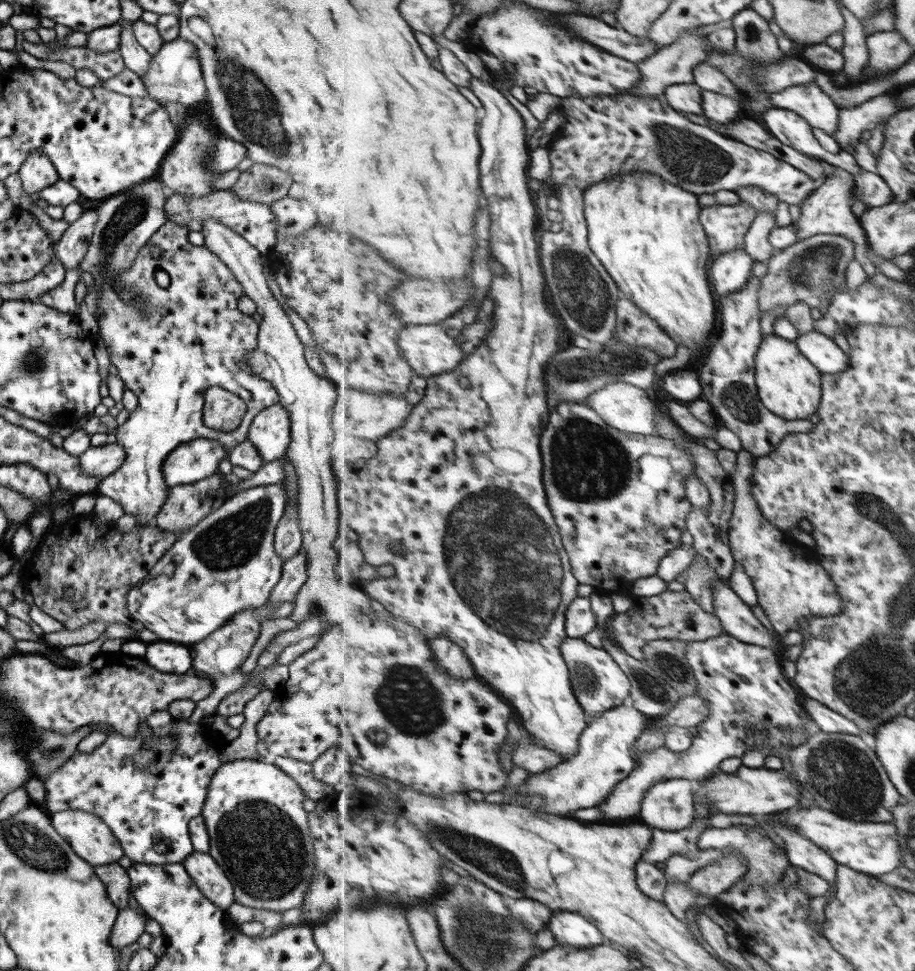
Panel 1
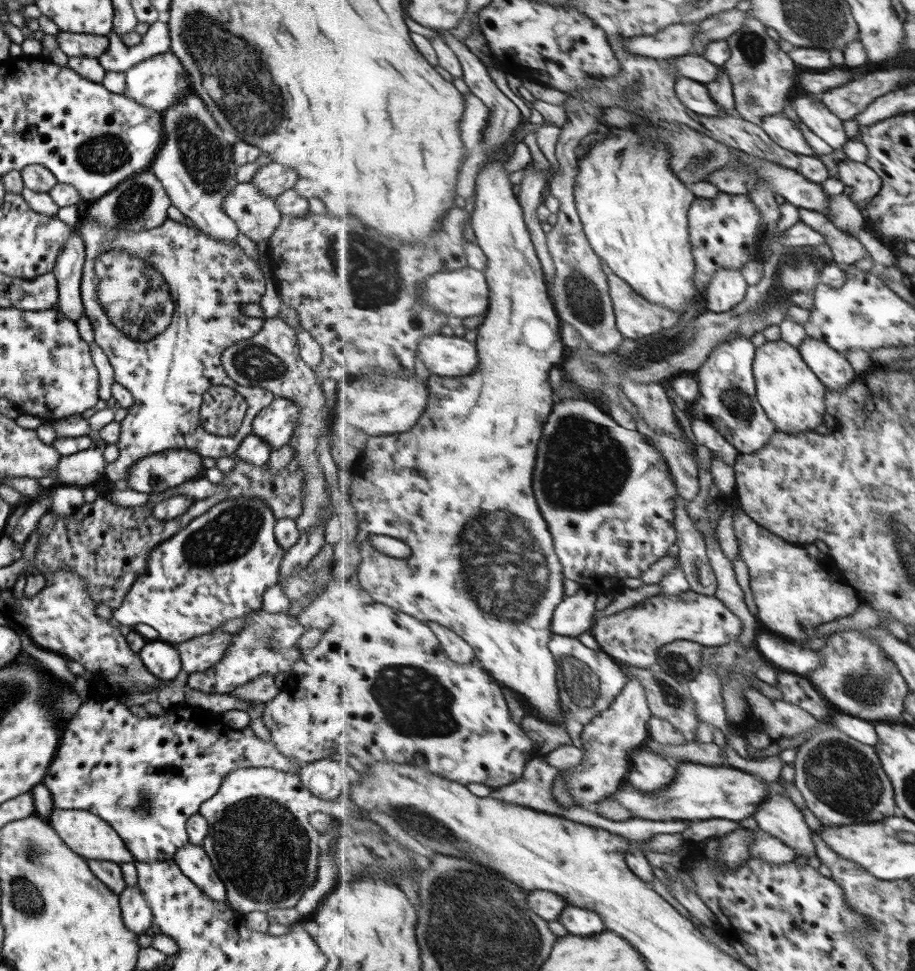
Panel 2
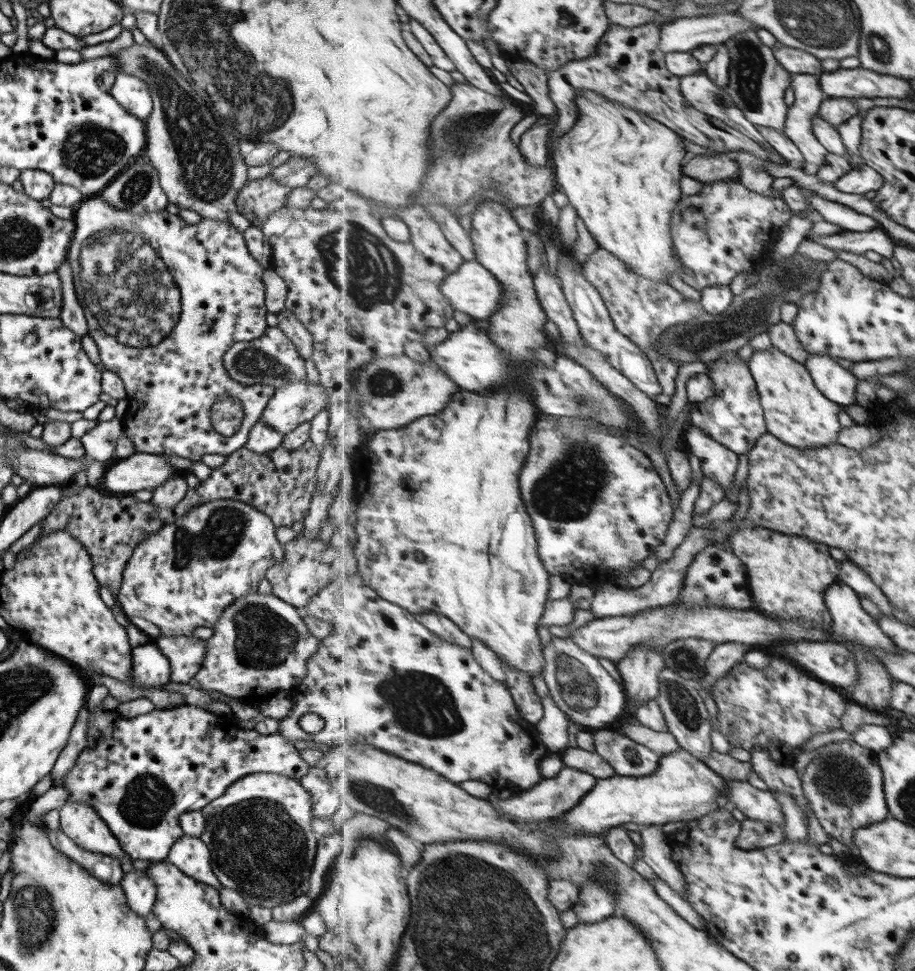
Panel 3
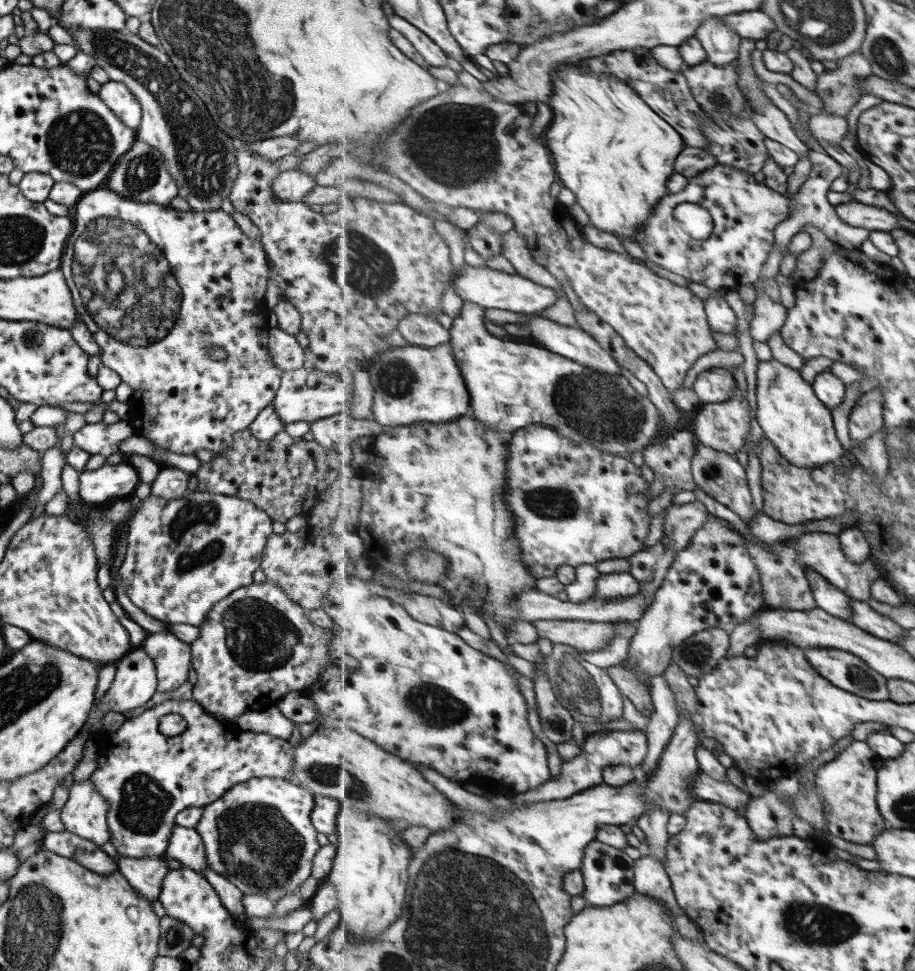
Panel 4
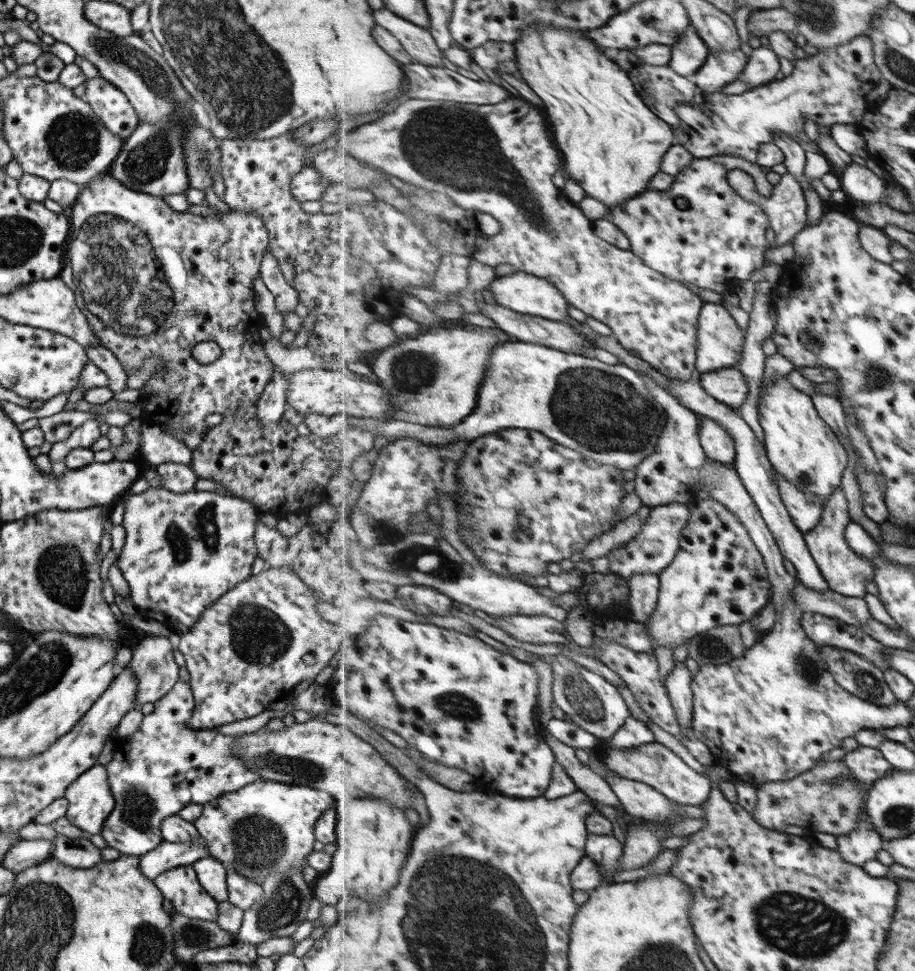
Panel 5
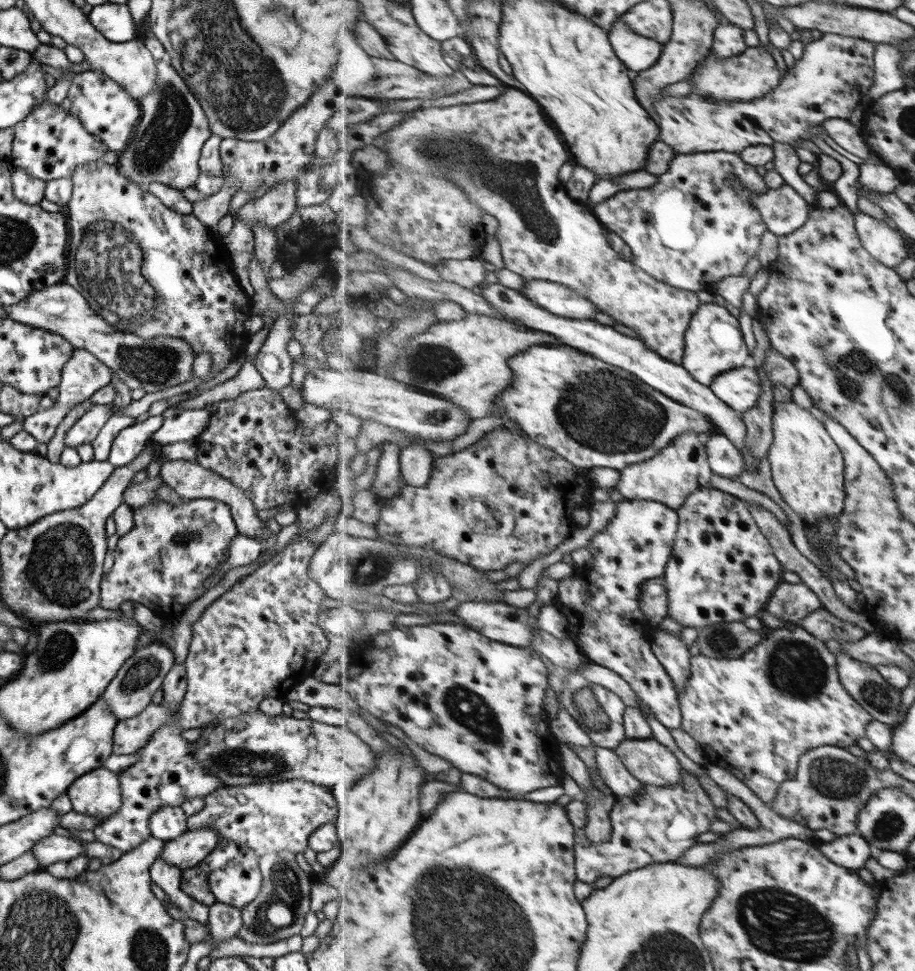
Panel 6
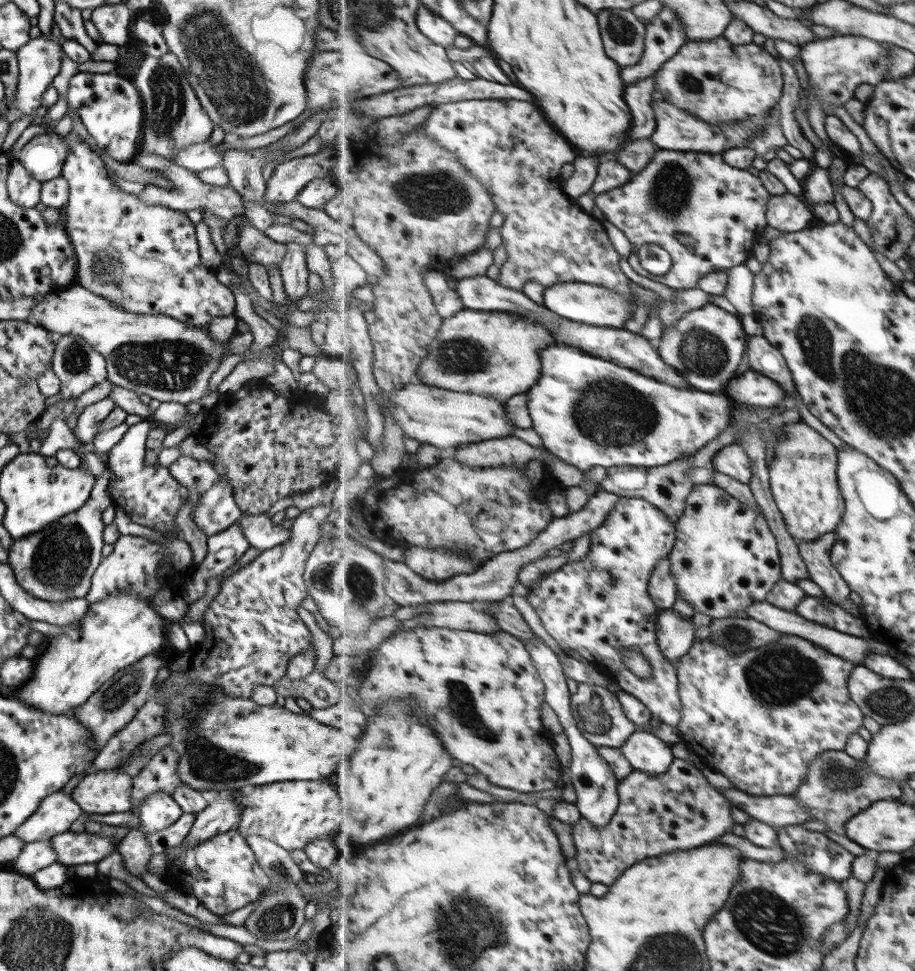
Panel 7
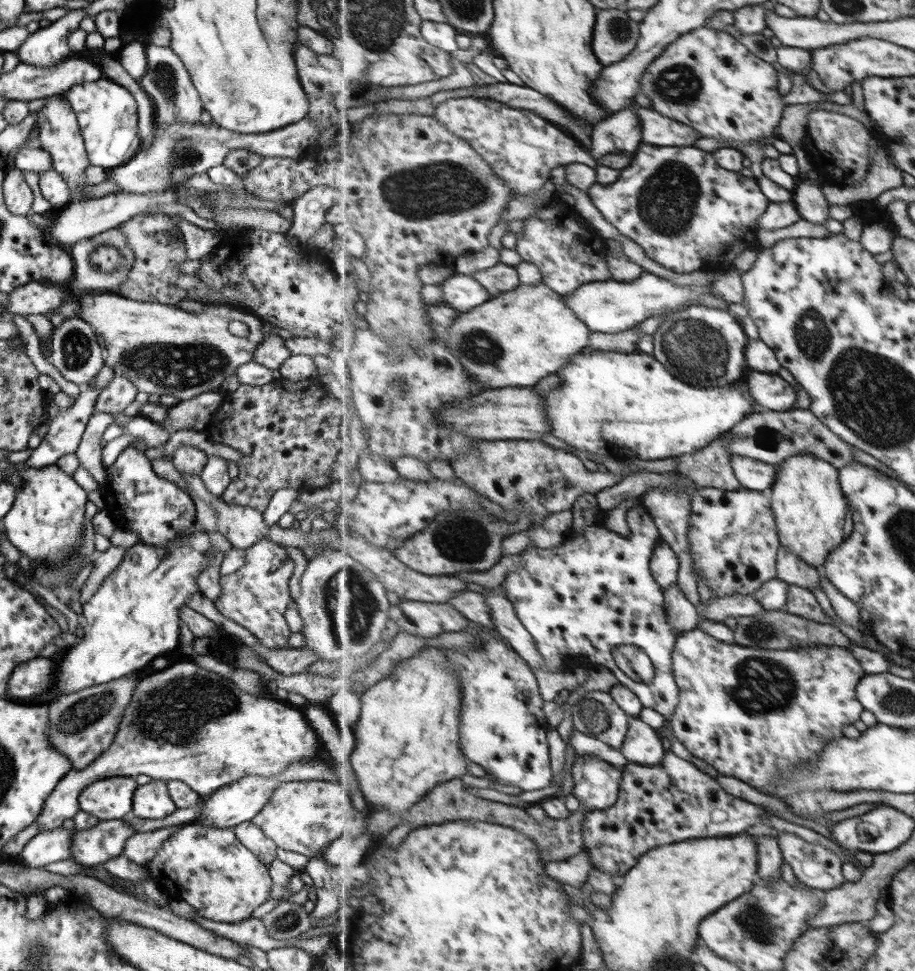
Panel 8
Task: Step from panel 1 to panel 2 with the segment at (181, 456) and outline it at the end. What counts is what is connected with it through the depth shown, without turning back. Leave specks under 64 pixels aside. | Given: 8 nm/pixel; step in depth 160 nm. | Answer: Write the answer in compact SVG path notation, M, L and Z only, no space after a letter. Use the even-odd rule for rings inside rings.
M183 449L151 454L132 464L123 484L127 489L151 496L200 477L201 458L199 453Z

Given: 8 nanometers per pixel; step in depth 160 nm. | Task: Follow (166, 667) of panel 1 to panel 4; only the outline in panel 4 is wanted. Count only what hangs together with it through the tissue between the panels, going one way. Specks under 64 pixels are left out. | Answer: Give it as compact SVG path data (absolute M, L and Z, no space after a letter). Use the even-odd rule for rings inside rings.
M131 649L118 662L114 679L108 691L98 704L98 713L103 717L106 712L123 712L143 706L156 691L157 677L155 666L143 649Z

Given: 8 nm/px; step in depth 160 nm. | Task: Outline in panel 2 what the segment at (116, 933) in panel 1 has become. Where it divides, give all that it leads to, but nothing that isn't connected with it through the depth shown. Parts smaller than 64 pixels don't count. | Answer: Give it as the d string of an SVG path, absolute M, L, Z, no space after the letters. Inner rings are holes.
M135 885L125 887L121 894L118 894L118 905L121 913L121 920L126 930L133 934L140 935L152 924L152 912L148 902L143 898L141 891Z

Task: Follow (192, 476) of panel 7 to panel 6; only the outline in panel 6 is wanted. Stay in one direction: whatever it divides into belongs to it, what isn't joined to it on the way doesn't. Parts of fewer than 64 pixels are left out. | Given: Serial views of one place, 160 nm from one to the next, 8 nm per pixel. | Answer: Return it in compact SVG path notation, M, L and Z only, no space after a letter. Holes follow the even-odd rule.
M170 460L160 464L158 472L160 480L170 486L177 496L182 499L215 499L223 501L232 514L233 524L241 535L246 535L259 543L265 542L265 534L261 532L261 520L256 515L256 508L251 500L247 498L231 481L221 478L214 472L201 468L197 463L186 460Z

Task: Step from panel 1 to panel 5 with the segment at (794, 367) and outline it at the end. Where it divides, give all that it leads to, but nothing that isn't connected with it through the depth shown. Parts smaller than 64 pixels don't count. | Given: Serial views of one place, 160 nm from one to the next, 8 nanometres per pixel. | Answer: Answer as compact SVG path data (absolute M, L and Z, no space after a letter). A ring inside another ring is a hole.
M786 377L767 380L759 412L760 423L766 433L764 446L774 470L798 489L812 492L827 502L841 486L843 472L850 464L850 453L831 425L819 414L814 397L793 388Z

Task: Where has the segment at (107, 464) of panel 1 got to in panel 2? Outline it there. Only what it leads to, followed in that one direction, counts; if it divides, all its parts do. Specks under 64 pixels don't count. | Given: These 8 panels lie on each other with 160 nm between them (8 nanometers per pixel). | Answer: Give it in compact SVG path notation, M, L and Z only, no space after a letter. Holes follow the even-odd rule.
M90 447L60 456L56 464L55 485L86 486L103 476L107 462L99 448Z

